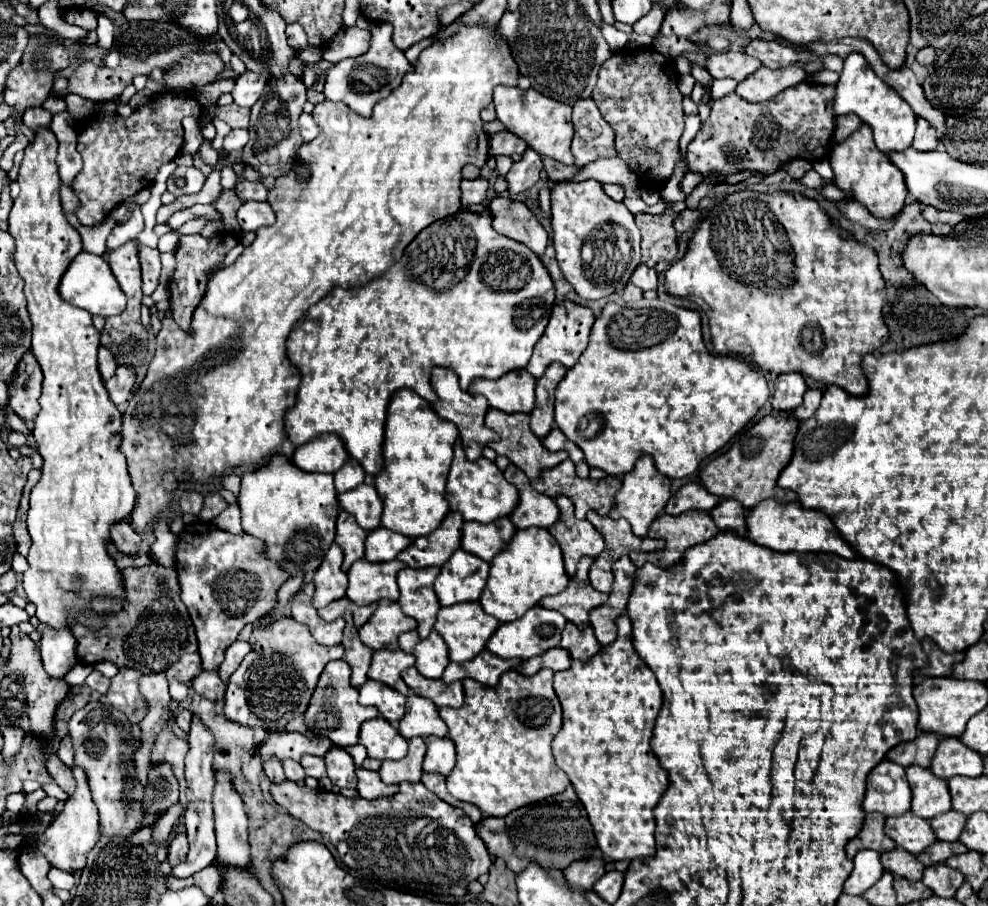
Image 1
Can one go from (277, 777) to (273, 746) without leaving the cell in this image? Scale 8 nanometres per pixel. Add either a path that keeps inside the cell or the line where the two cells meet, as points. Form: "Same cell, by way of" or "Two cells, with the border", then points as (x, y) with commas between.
Two cells, with the border (263, 763), (265, 763), (267, 760), (272, 759), (272, 757), (277, 757), (280, 761), (282, 761)

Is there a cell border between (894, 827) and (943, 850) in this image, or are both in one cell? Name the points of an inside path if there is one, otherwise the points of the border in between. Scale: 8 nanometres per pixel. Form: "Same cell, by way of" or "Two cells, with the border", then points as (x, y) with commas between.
Two cells, with the border (917, 857), (921, 852), (923, 852), (923, 850), (926, 850), (931, 844), (934, 844), (936, 840)

